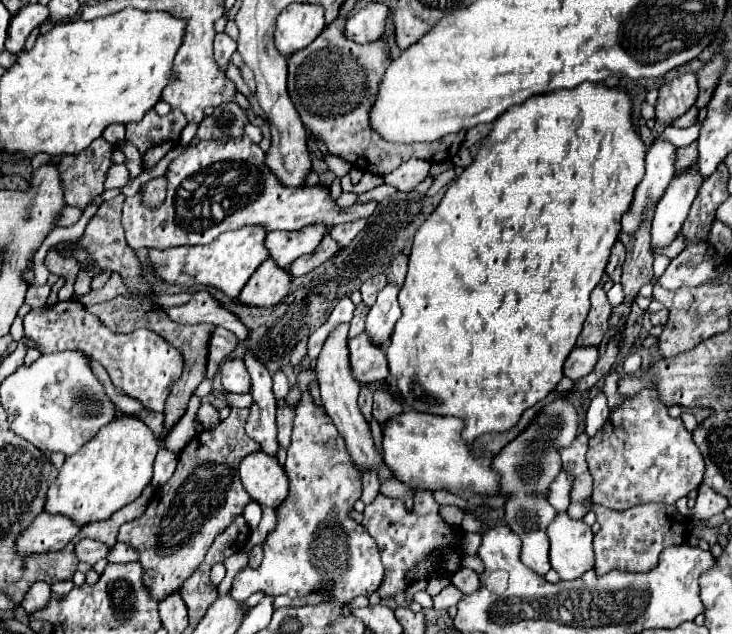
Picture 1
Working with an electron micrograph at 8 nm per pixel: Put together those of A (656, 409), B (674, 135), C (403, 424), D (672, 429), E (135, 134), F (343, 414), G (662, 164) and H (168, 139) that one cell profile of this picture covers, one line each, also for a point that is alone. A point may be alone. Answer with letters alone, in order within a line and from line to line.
A D
B
C
E H
F
G

